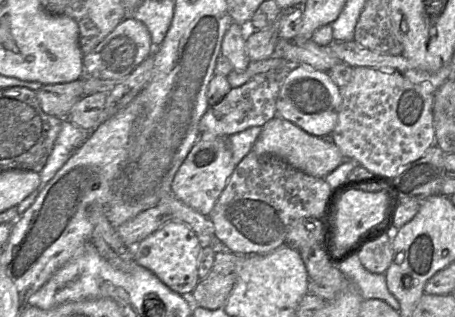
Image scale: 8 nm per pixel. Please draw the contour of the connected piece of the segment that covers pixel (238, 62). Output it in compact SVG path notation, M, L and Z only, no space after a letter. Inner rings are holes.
M231 22L222 40L221 54L231 63L233 70L243 72L250 60L246 52L246 40L249 35L256 31L249 22L240 25Z

